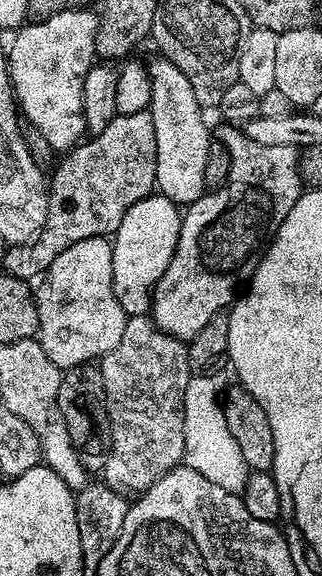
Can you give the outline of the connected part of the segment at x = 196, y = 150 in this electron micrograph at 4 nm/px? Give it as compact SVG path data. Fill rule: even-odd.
M162 56L148 63L150 104L157 137L156 189L178 206L188 206L206 193L205 165L213 141L205 122L204 109L194 95L193 86L176 65Z

